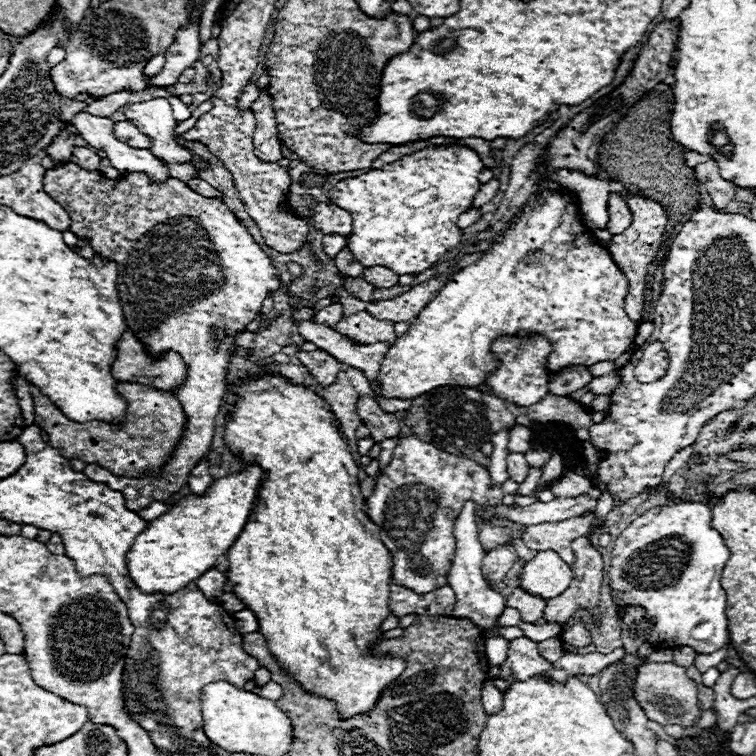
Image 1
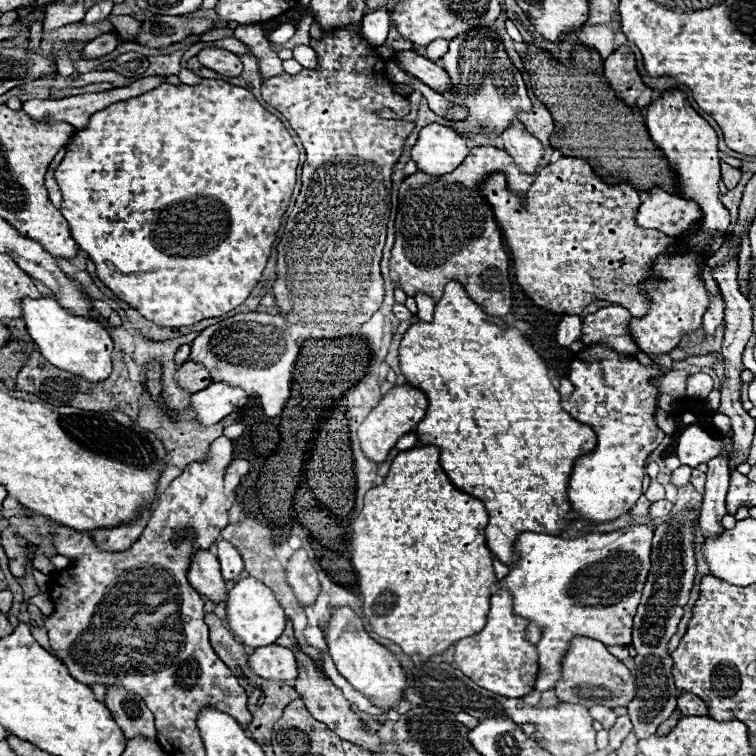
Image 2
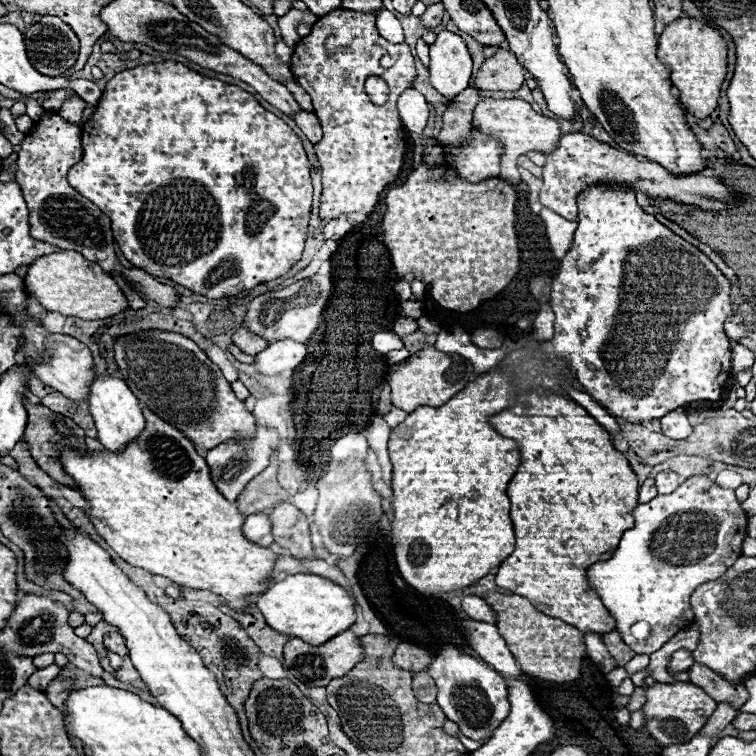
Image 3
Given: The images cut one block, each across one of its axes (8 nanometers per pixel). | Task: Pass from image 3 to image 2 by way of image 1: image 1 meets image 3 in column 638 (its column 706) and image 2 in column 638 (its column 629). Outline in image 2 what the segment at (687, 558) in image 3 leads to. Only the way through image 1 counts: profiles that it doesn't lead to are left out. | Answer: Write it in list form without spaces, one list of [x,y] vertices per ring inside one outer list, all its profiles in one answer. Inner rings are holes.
[[[630,526],[608,534],[586,534],[576,540],[564,540],[536,532],[522,532],[516,536],[514,548],[518,560],[510,566],[508,576],[498,582],[498,588],[512,594],[516,616],[528,622],[536,622],[542,630],[542,638],[536,644],[540,660],[536,690],[544,692],[556,686],[560,680],[560,660],[574,636],[588,636],[600,640],[606,646],[628,646],[632,642],[634,610],[640,604],[640,594],[650,570],[652,532],[654,530],[648,526]]]

